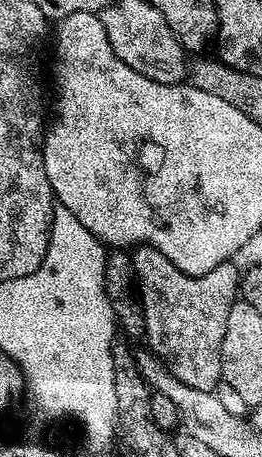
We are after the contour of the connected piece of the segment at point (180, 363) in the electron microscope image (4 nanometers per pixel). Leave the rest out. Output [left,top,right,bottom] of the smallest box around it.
[131,246,239,391]

